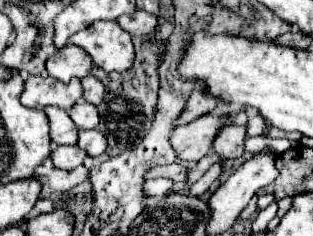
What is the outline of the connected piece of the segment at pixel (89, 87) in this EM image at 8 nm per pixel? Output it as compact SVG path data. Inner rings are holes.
M87 76L87 78L81 78L81 84L83 84L83 98L95 106L99 106L103 102L103 96L105 96L105 88L101 84L99 78L95 76Z

